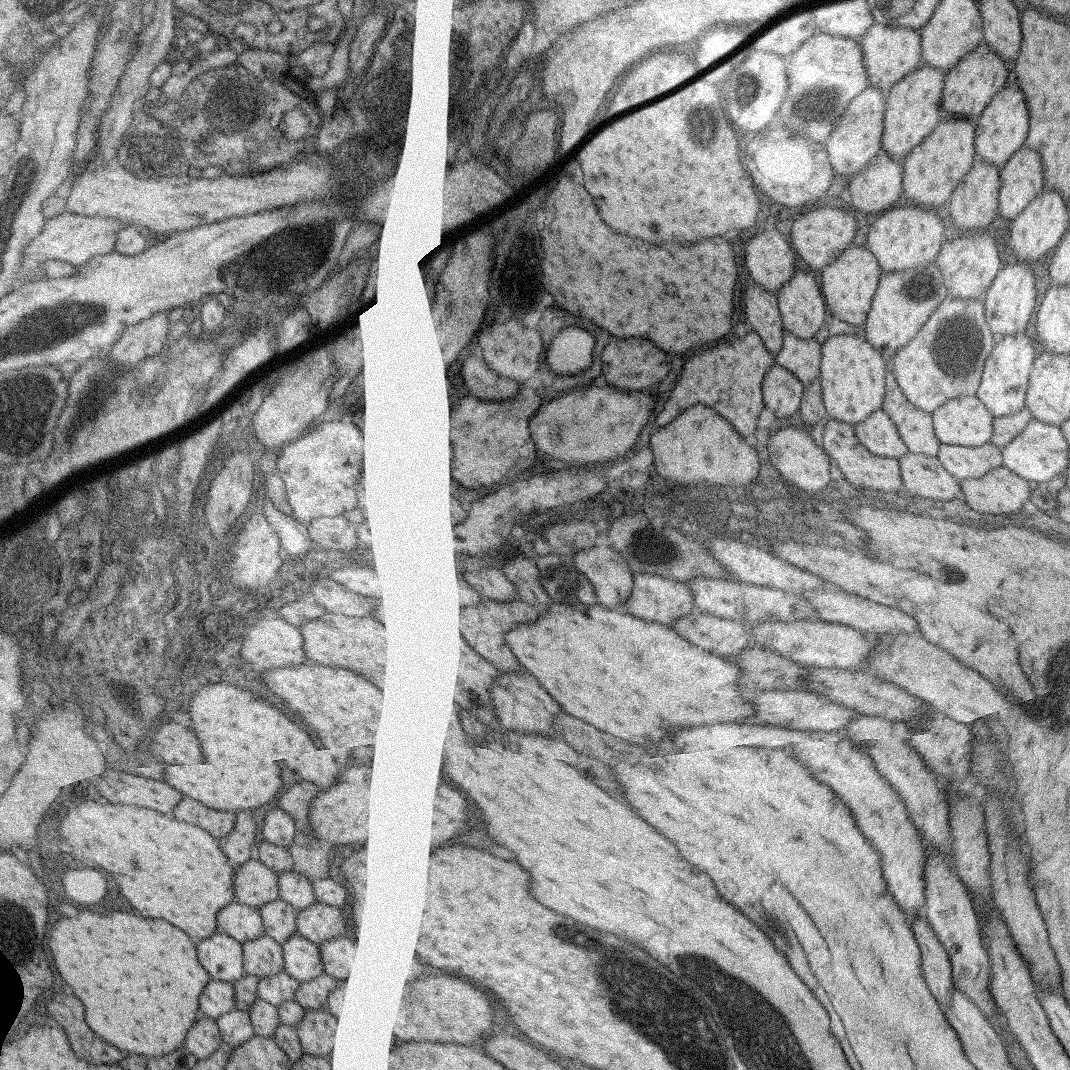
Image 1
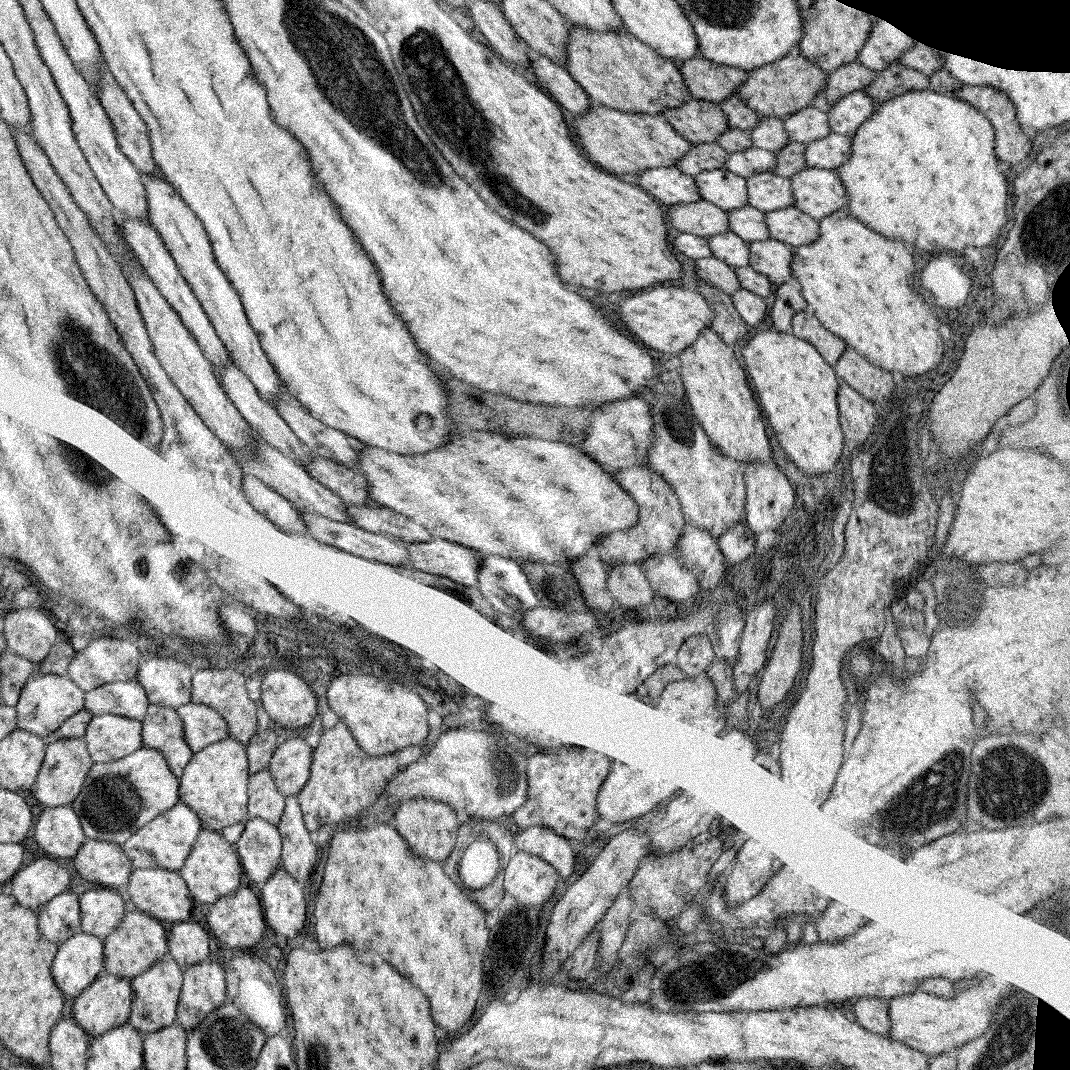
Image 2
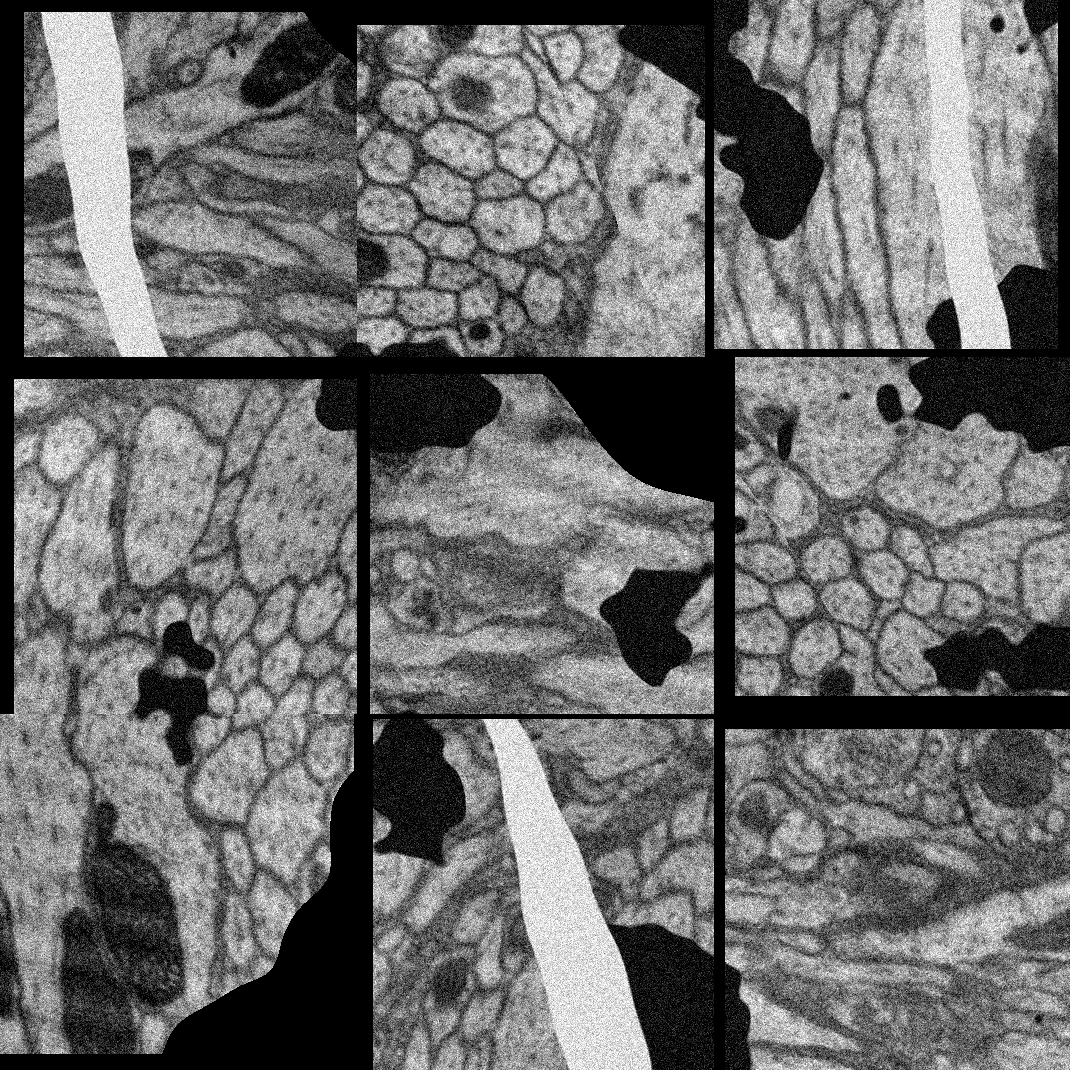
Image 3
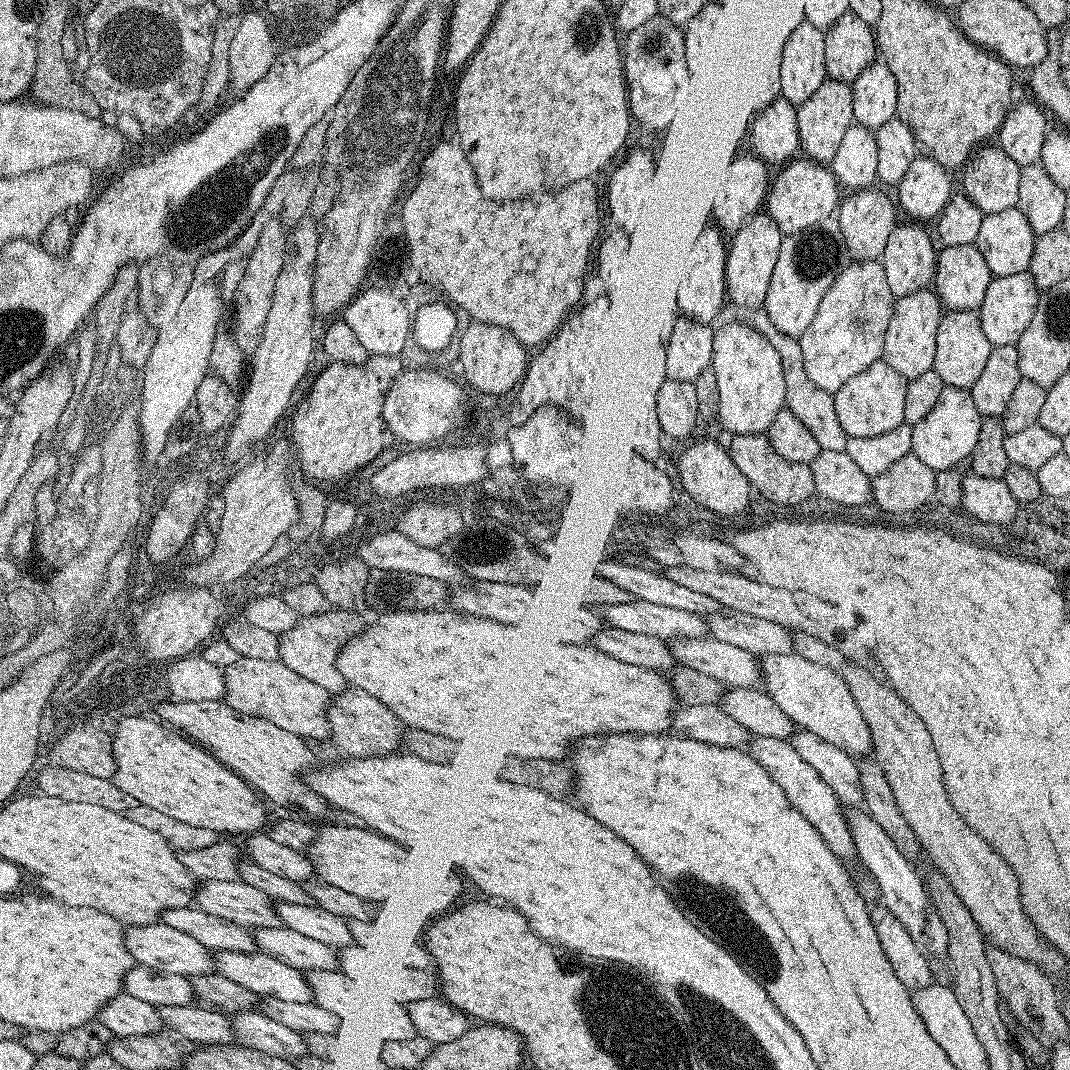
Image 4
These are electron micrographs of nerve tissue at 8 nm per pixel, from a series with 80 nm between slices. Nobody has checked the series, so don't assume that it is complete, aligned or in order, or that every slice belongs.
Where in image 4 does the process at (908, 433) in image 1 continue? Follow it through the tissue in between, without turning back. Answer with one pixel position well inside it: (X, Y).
(816, 410)

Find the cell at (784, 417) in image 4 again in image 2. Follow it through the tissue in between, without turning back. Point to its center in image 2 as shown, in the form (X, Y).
(204, 726)

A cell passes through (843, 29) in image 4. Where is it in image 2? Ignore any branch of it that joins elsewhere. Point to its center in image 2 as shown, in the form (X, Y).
(107, 1002)

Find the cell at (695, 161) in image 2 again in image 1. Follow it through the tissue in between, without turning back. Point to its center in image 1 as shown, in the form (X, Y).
(316, 994)

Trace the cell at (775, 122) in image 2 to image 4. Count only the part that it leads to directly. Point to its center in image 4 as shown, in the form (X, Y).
(270, 1037)

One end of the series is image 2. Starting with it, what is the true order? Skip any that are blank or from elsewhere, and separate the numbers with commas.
2, 1, 3, 4

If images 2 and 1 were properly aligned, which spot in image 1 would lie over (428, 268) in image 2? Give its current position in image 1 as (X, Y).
(678, 896)

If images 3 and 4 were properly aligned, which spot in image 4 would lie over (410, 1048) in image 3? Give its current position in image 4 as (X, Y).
(657, 578)

